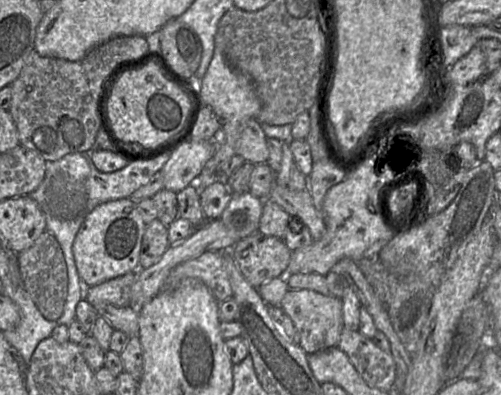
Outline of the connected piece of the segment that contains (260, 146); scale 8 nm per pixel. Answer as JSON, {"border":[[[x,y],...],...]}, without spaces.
{"border":[[[256,118],[249,119],[236,144],[236,154],[252,164],[266,163],[269,157],[267,136]]]}

